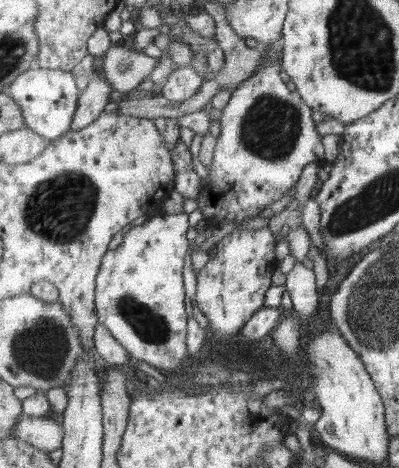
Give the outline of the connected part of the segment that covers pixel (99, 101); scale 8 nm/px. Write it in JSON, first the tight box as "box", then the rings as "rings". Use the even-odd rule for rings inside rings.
{"box":[71,74,114,131],"rings":[[[104,74],[90,78],[90,82],[81,92],[71,131],[86,129],[103,116],[104,107],[110,103],[110,93],[114,90]]]}

